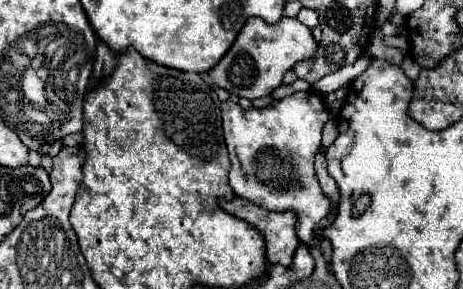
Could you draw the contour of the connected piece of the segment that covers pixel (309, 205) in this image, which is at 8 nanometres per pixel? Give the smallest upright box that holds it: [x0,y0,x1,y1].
[222,91,330,243]

